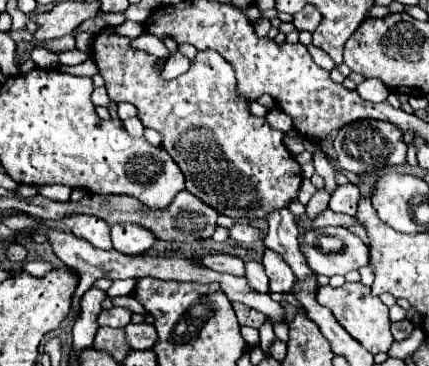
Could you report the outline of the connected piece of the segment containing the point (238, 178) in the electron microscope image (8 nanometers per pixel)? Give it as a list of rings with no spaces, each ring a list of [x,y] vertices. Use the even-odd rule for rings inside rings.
[[[101,31],[93,41],[93,59],[101,69],[109,97],[133,103],[145,127],[163,135],[163,147],[185,175],[185,189],[217,209],[239,219],[265,219],[273,209],[287,207],[301,185],[301,165],[283,145],[283,133],[247,111],[247,101],[235,95],[235,69],[217,51],[199,51],[195,63],[177,79],[163,81],[155,71],[157,57],[129,49],[127,37]]]

